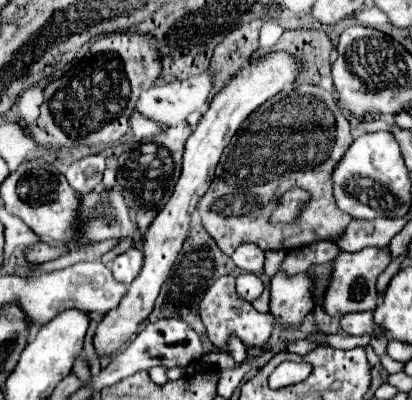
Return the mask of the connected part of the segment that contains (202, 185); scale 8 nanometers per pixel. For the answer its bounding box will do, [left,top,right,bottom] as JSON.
[92,52,300,358]

